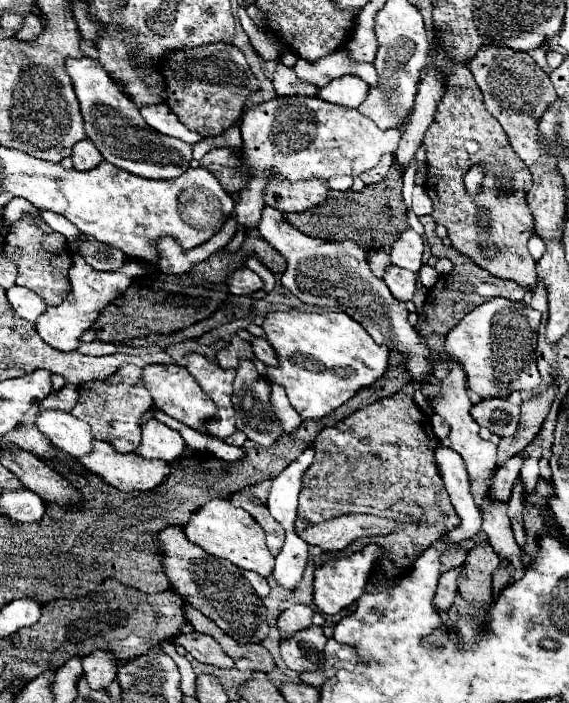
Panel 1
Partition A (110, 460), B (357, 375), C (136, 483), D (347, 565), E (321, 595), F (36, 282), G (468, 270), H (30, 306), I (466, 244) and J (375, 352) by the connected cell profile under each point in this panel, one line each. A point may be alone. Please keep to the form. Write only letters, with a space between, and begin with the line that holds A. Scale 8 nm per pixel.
A C
B J
D E
F
G
H
I

